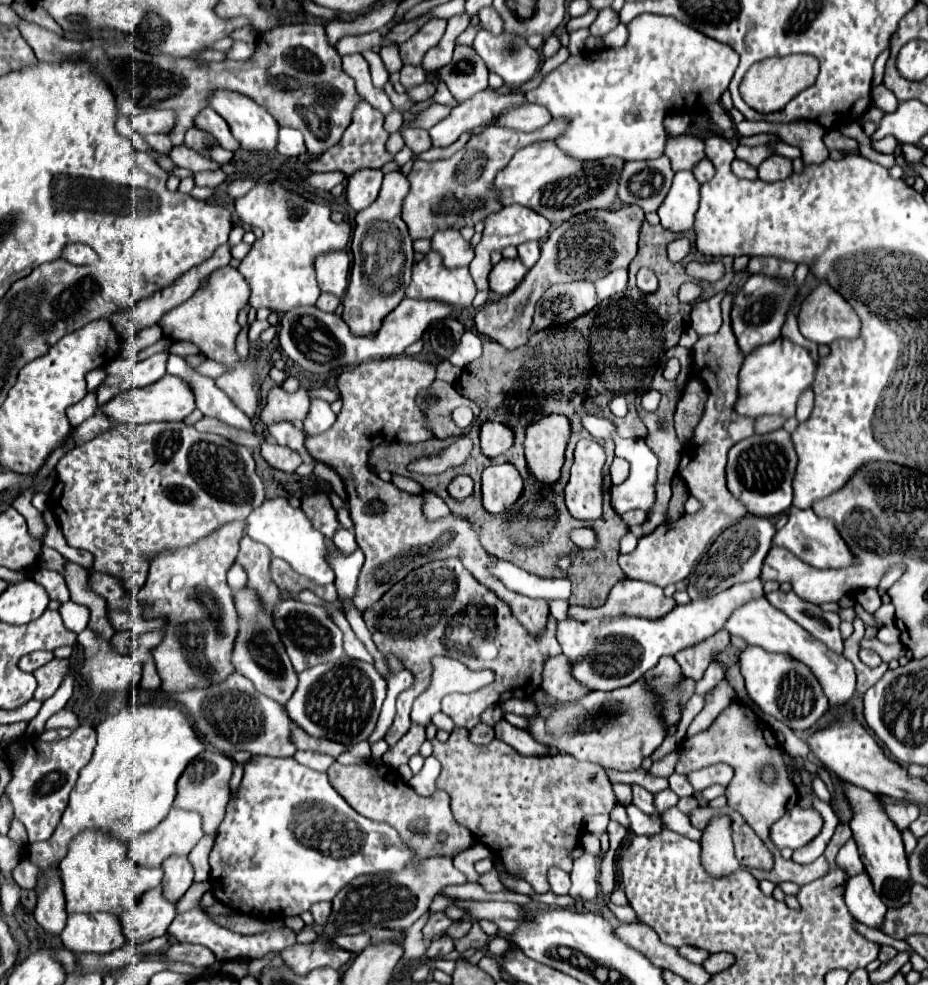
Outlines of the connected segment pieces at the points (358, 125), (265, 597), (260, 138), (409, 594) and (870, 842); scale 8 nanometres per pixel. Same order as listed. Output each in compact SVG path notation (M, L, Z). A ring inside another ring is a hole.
M363 100L354 110L352 124L344 132L342 140L336 146L332 146L328 152L324 152L324 156L306 158L306 168L310 172L342 172L348 178L360 168L382 168L386 162L392 162L394 156L386 150L388 132L384 130L382 122L372 122L372 120L384 120L384 116Z
M248 536L242 538L236 562L246 568L248 586L252 586L260 594L260 600L264 602L264 606L268 610L272 610L276 606L276 602L280 600L278 598L280 590L276 588L276 584L270 578L270 558L272 556L264 544L254 542Z
M214 92L208 106L216 110L240 140L244 150L272 152L278 142L278 122L252 98L236 92Z
M448 558L448 560L436 560L436 562L430 562L430 564L424 564L416 570L412 570L404 580L396 582L372 608L366 608L364 610L364 622L368 626L368 630L372 632L372 640L376 644L376 648L382 652L382 654L394 654L406 670L412 672L415 681L413 685L404 690L404 692L398 694L396 698L396 716L394 716L394 722L392 726L388 728L384 740L388 742L388 746L394 746L398 740L400 740L408 728L411 726L411 710L414 700L418 697L420 692L424 692L430 684L432 665L430 658L432 656L452 656L456 660L460 660L464 666L468 666L470 670L494 670L496 674L496 680L482 688L480 692L476 694L470 694L470 696L446 696L444 700L444 714L448 714L454 724L458 728L474 728L476 724L480 724L480 716L482 712L490 706L490 704L502 704L506 702L508 698L528 698L528 694L534 694L540 686L540 680L542 680L542 666L544 666L544 660L548 660L548 656L558 656L562 650L560 650L560 644L556 640L556 620L550 616L548 618L548 630L546 634L540 638L540 640L534 640L524 628L522 624L512 616L510 608L496 598L494 592L490 592L488 588L484 588L482 584L478 584L472 574L460 564L460 560L456 558ZM422 612L440 612L440 616L436 618L436 622L432 624L432 628L422 634Z
M842 780L842 788L844 788L844 796L848 798L848 802L854 810L854 816L850 820L854 842L858 846L862 864L864 864L868 876L872 878L876 894L886 902L888 908L904 906L910 900L912 880L910 880L910 870L908 870L908 860L906 860L900 830L888 818L884 806L882 806L882 800L876 794L872 794L864 788L858 788L854 784L846 784L844 780Z

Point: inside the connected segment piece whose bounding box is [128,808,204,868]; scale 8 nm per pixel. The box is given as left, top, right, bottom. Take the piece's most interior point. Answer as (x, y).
(177, 834)

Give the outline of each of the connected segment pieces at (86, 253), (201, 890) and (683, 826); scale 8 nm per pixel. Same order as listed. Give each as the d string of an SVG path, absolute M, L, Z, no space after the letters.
M66 244L62 258L72 264L94 264L98 260L98 254L86 244Z
M209 881L194 882L184 896L176 903L177 914L197 907L203 894L211 889L212 885Z
M670 808L670 810L666 810L664 814L662 814L662 822L666 824L666 828L668 830L672 830L672 832L676 832L676 834L682 834L682 836L686 836L686 838L690 838L690 840L700 840L700 830L698 828L694 828L690 822L688 822L688 816L684 814L684 812L680 812L678 808Z

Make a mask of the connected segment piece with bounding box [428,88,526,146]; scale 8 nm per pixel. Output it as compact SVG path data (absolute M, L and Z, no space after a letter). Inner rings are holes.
M486 88L484 92L478 92L476 96L452 108L452 112L442 122L428 130L432 146L450 146L460 138L462 132L486 124L498 114L520 108L522 104L526 104L524 94L500 94L492 88Z

